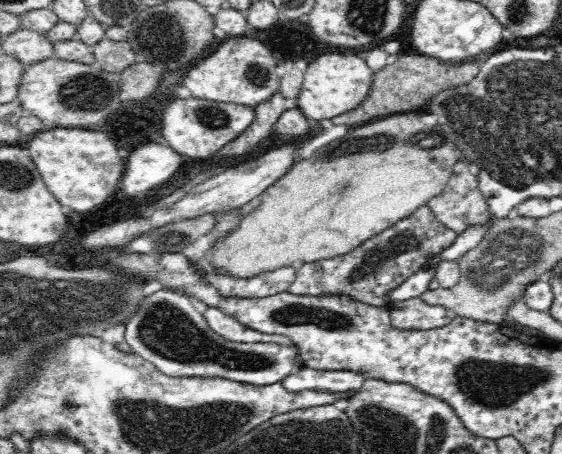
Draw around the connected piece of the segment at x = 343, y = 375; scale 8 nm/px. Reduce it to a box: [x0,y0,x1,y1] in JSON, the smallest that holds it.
[281,367,366,393]

